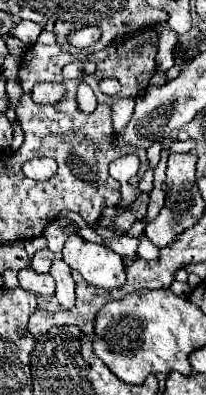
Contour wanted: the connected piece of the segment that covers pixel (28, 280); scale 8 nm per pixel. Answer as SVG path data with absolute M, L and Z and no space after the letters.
M31 268L19 272L19 288L37 294L43 298L43 302L49 302L55 294L55 280L49 274L37 274Z

